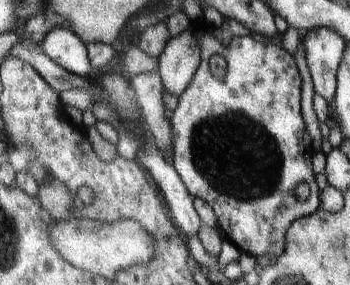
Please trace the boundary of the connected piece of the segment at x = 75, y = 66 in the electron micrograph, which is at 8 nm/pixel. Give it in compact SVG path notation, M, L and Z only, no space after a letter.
M68 26L49 32L41 44L41 50L71 73L85 77L96 73L89 60L87 45Z

